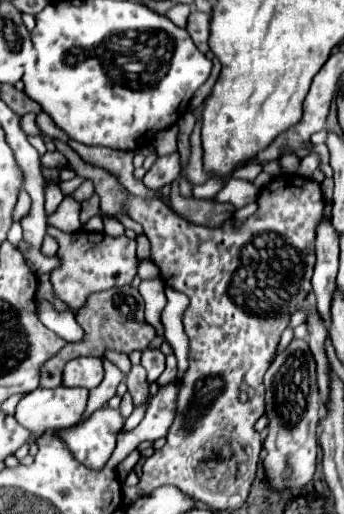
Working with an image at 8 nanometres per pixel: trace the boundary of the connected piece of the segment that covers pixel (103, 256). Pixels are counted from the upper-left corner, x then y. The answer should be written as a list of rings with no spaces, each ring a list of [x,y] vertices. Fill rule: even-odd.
[[[47,226],[47,234],[53,236],[59,242],[57,258],[61,264],[51,270],[51,284],[63,302],[67,302],[71,308],[83,308],[87,298],[95,292],[109,290],[109,288],[130,285],[137,274],[137,256],[135,248],[137,242],[131,242],[125,234],[123,236],[107,236],[105,232],[63,232],[55,226]]]

